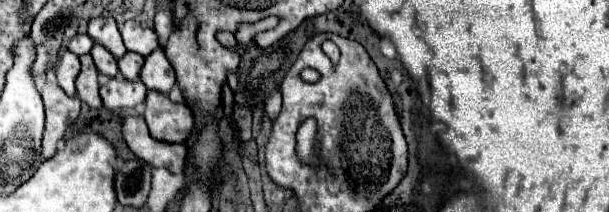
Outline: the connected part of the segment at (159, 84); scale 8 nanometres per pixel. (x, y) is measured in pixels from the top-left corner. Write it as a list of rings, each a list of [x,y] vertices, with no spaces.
[[[157,47],[147,59],[145,65],[141,67],[141,81],[145,83],[147,89],[159,91],[159,93],[169,93],[169,89],[175,85],[175,71],[171,63],[167,61],[165,53],[161,47]]]

